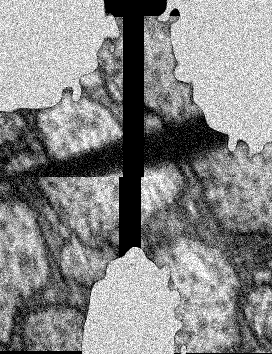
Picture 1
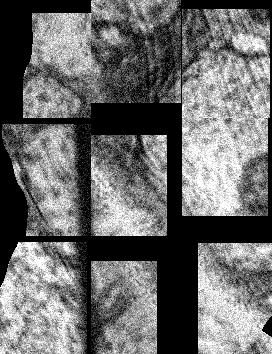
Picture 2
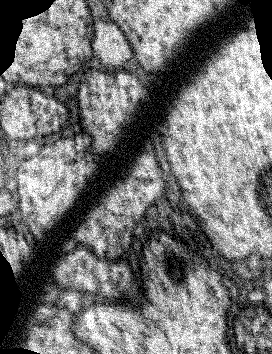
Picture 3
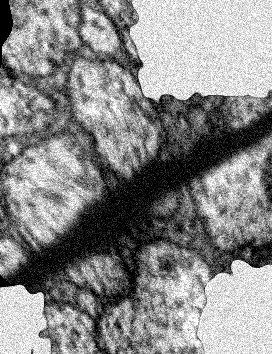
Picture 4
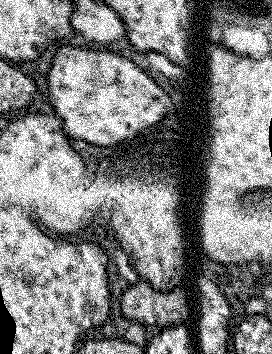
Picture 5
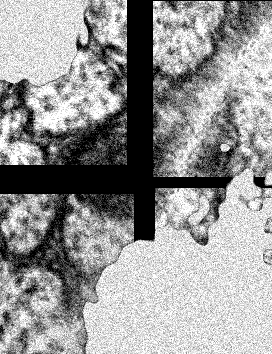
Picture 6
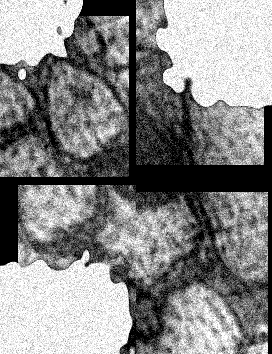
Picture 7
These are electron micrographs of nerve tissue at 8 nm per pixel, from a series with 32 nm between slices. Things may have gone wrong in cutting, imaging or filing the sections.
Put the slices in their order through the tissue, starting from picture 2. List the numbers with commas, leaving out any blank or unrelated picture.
2, 7, 1, 5, 4, 3, 6

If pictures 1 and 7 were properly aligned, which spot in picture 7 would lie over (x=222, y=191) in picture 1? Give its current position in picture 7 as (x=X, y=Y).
(x=225, y=239)

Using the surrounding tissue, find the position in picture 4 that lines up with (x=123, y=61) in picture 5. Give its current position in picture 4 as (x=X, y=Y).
(x=123, y=72)

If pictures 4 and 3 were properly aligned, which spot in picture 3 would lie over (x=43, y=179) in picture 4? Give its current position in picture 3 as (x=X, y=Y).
(x=54, y=172)

